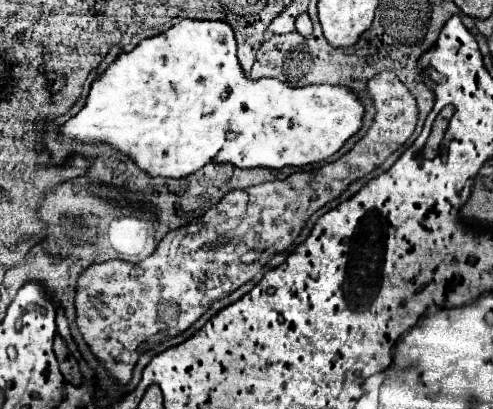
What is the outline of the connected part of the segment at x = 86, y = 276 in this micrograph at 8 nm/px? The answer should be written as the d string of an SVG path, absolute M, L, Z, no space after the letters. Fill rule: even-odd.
M380 72L376 78L370 78L368 92L374 98L376 104L376 118L368 134L338 162L324 164L318 172L296 172L284 180L276 182L264 182L258 186L250 186L246 190L232 190L228 192L218 204L214 204L210 210L206 210L204 216L194 218L186 226L170 232L158 246L158 250L148 256L146 260L132 264L124 260L106 260L96 262L88 266L76 280L76 324L84 338L84 342L90 346L96 360L108 370L108 374L114 378L116 384L128 384L132 378L134 364L140 358L140 348L154 336L154 334L168 334L176 336L184 332L188 326L192 326L214 300L220 300L246 284L250 278L256 276L256 272L278 252L288 248L300 230L304 228L306 220L326 206L330 200L338 198L352 180L360 180L366 174L370 174L376 166L380 166L394 150L398 150L414 132L418 122L418 106L416 98L408 92L408 88L396 78L394 72Z

